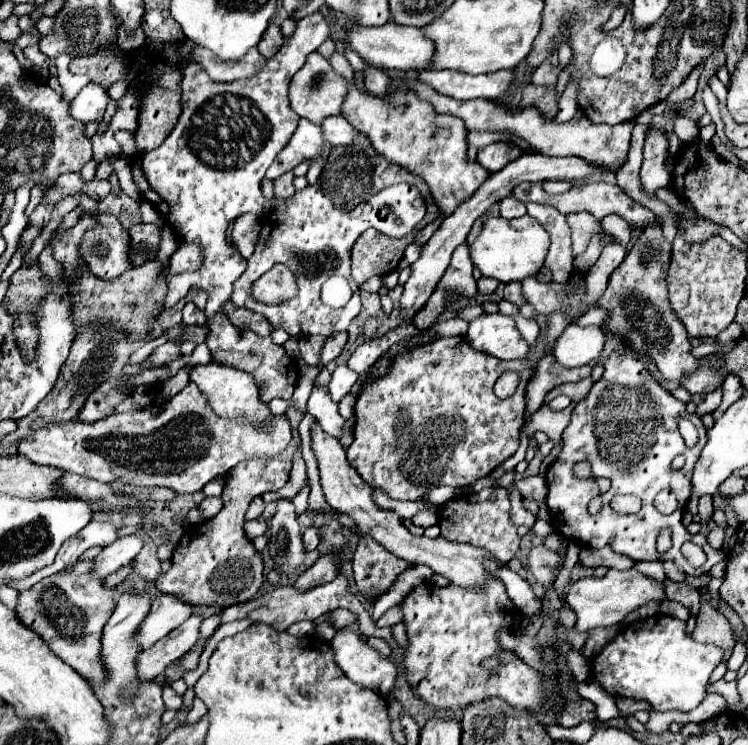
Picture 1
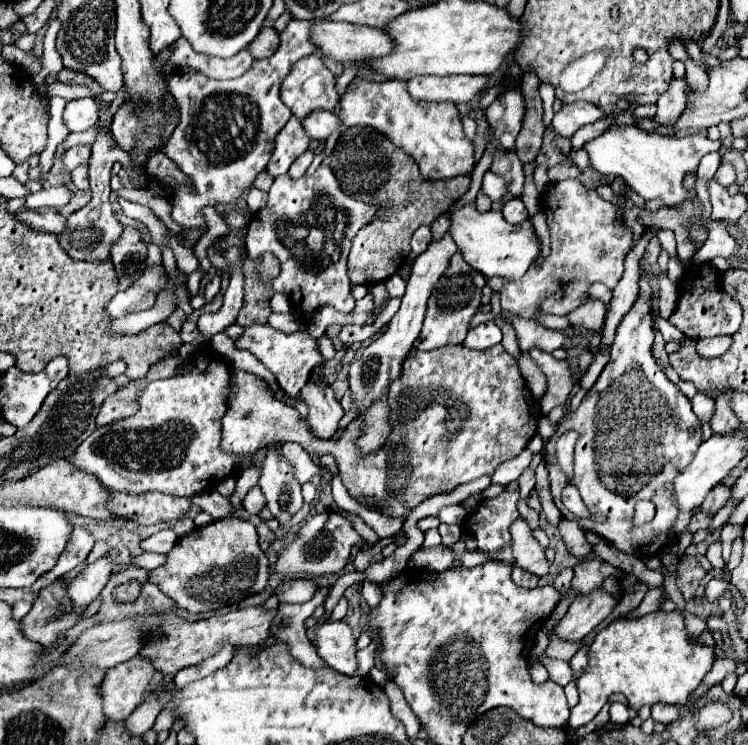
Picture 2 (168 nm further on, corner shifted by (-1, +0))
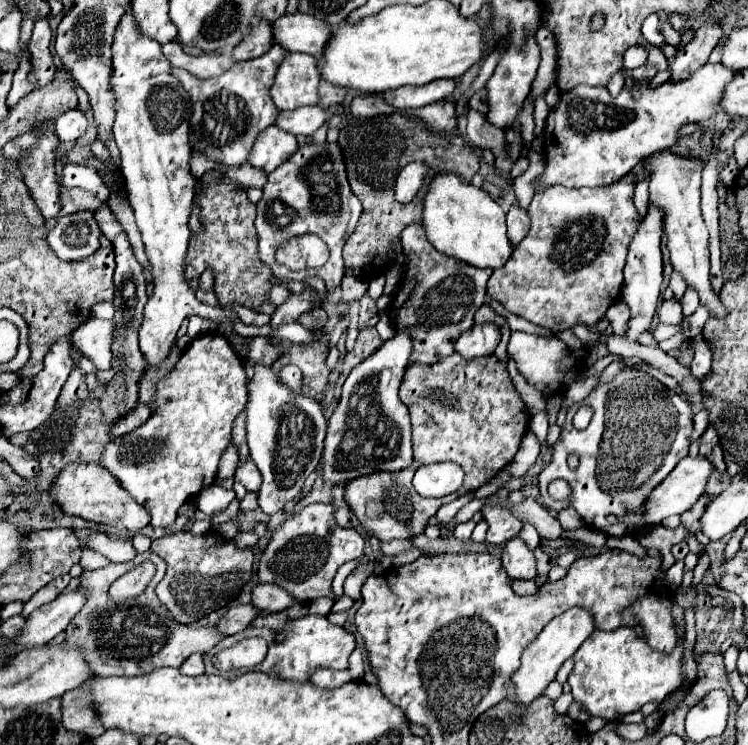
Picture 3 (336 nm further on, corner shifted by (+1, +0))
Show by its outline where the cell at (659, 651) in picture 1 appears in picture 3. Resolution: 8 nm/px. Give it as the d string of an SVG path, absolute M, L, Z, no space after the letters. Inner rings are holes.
M675 624L677 646L671 654L651 650L645 636L635 636L633 628L621 626L611 632L595 630L573 654L575 666L567 678L571 694L587 714L615 720L621 714L641 710L647 702L663 702L669 694L681 688L683 680L683 636L681 626Z

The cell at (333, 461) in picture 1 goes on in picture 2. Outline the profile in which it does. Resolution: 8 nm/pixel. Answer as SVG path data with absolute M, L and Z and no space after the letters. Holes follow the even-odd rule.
M317 374L309 378L309 382L303 386L303 390L289 402L303 402L309 408L307 422L311 424L311 430L317 438L331 438L337 432L337 424L343 418L343 408L337 402L333 390L329 384L321 384L317 380Z

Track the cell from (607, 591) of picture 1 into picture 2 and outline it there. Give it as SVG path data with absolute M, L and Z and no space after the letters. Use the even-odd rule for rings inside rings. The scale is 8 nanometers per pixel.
M595 590L587 596L575 596L567 614L555 624L553 634L567 642L581 642L599 622L615 608L617 598L605 590Z

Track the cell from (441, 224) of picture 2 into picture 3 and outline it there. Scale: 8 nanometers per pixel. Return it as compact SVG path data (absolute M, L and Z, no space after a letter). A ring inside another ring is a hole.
M411 224L401 234L403 254L409 258L405 276L401 278L399 292L393 294L389 304L389 318L395 328L407 328L413 338L411 362L435 364L441 358L453 354L455 342L461 332L473 326L473 314L483 304L485 284L491 276L491 270L473 268L461 260L455 260L439 250L433 250L433 244L427 240L423 226Z

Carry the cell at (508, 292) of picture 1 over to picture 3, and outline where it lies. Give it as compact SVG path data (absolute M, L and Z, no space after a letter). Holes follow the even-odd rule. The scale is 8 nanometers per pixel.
M627 174L613 186L597 190L549 186L543 192L537 192L529 206L529 234L515 246L509 262L503 268L493 270L487 282L487 292L491 294L491 298L499 300L509 312L541 328L547 328L553 334L563 332L577 322L587 324L595 332L595 326L603 318L605 310L619 300L627 248L641 222L633 206L633 190L635 182L631 174Z

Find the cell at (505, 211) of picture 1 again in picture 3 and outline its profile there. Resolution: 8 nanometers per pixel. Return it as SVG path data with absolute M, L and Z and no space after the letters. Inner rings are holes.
M511 206L511 210L507 212L507 236L509 236L511 244L517 246L517 242L521 242L527 232L529 232L527 210L523 210L519 206Z

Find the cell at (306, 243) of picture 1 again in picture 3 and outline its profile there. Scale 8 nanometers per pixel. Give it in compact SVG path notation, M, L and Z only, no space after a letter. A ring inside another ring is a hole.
M305 144L301 146L301 150L297 150L297 154L293 154L293 158L289 158L289 162L285 162L285 166L281 166L281 170L273 170L273 174L269 174L269 182L263 188L263 198L257 202L255 228L259 238L259 256L271 266L277 278L303 282L309 276L319 276L321 280L325 280L327 292L333 292L337 286L341 286L341 280L345 276L341 248L355 230L361 212L361 202L351 192L345 178L345 164L341 162L339 146ZM303 234L317 234L329 246L331 256L321 268L291 272L287 266L281 266L273 260L273 252L289 238Z

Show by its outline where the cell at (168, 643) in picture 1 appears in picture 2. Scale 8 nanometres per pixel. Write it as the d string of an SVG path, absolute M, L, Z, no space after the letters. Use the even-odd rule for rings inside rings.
M131 658L107 670L99 692L103 694L103 714L113 722L123 722L145 698L145 690L159 678L151 662Z

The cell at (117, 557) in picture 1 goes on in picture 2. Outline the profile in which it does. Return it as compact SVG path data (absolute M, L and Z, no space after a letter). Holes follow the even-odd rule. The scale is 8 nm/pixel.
M109 556L99 558L97 562L85 566L77 578L71 580L67 586L67 596L71 600L73 612L83 612L105 588L107 578L115 570L115 562Z

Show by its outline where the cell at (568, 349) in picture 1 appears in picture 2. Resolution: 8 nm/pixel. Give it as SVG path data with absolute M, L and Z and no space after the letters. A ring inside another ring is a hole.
M505 312L505 314L511 318L511 324L517 332L517 342L523 354L529 354L531 348L539 348L541 352L553 352L561 348L567 340L565 334L557 330L549 330L535 320L523 320L511 312Z

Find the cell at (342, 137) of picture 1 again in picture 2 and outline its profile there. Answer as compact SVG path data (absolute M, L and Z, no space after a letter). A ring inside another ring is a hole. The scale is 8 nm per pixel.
M317 110L315 114L309 114L307 118L303 118L301 122L313 140L327 140L329 134L339 126L337 116L327 110Z

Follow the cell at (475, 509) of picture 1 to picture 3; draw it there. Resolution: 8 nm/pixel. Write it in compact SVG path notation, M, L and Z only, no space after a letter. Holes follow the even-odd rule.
M503 504L483 506L481 512L483 512L483 520L489 524L487 538L485 538L489 544L505 544L507 540L515 538L523 526L515 518L515 514Z

